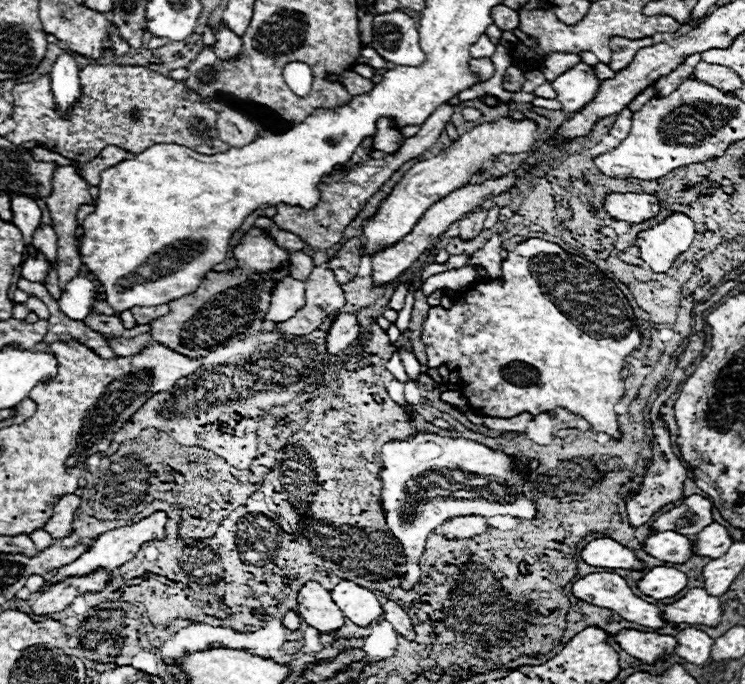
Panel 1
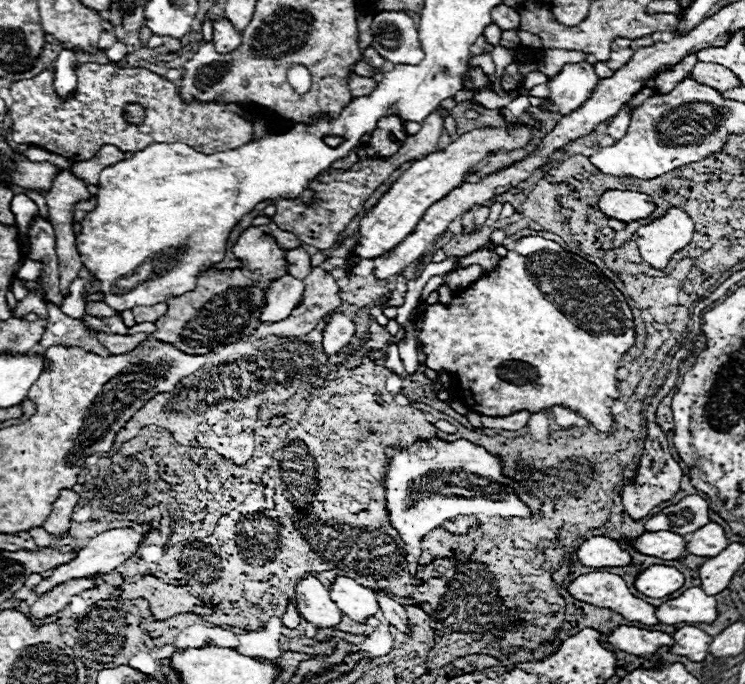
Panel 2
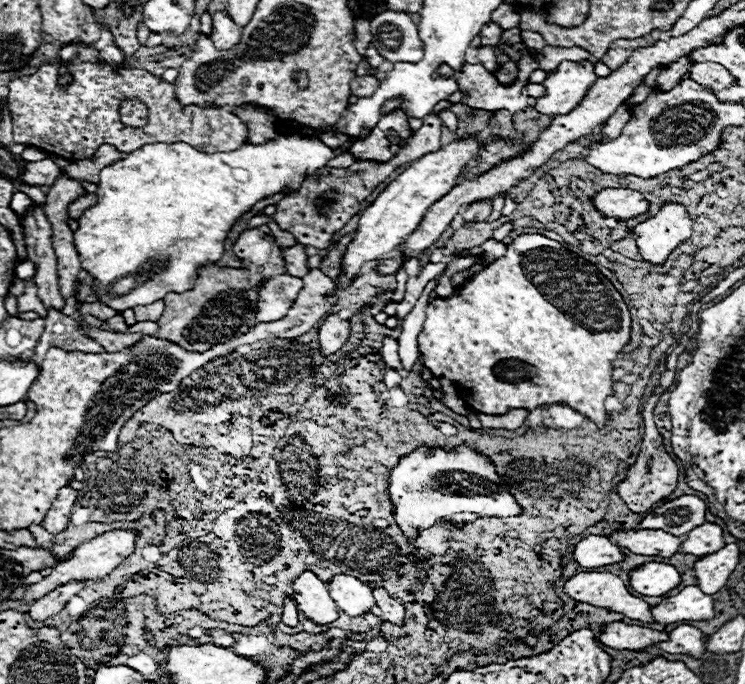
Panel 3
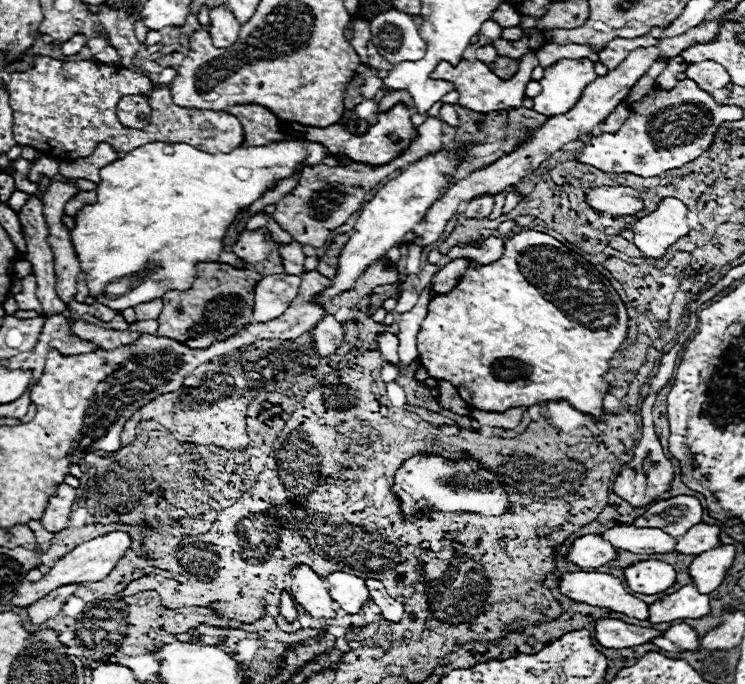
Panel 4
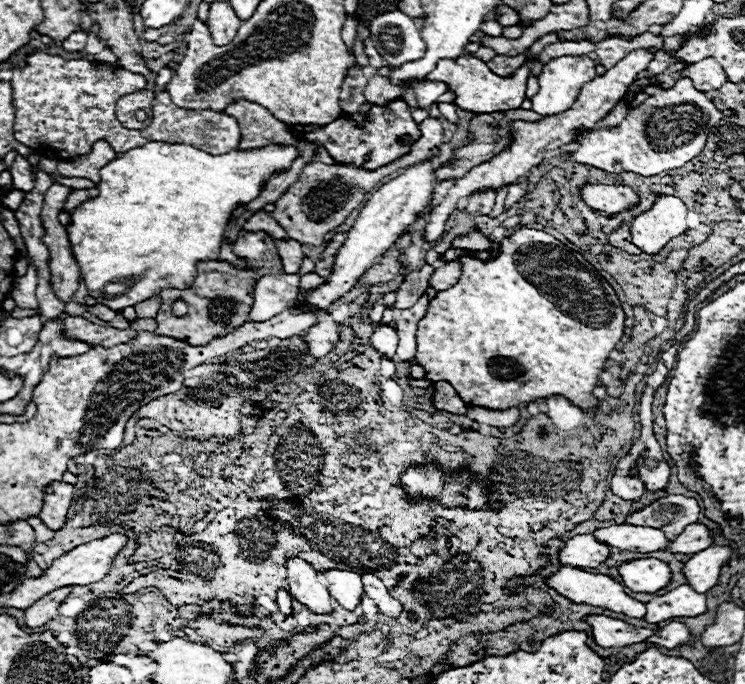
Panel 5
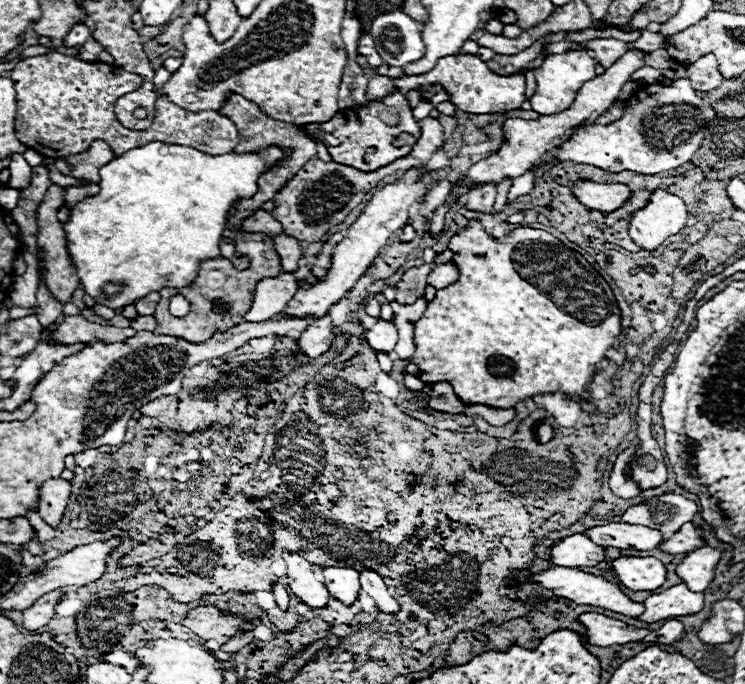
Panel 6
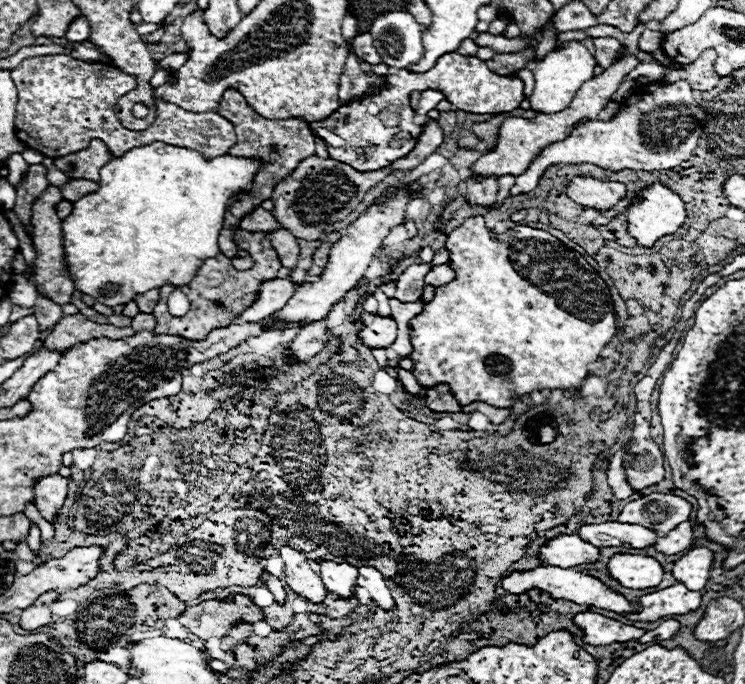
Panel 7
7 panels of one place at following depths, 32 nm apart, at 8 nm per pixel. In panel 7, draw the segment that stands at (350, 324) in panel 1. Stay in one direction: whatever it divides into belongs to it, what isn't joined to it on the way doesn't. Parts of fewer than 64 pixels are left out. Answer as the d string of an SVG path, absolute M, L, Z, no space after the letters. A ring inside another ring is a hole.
M326 318L308 324L292 340L292 350L290 350L292 358L294 360L308 360L308 358L316 356L318 352L324 350L324 346L328 344L328 338L330 338L330 332L326 326Z

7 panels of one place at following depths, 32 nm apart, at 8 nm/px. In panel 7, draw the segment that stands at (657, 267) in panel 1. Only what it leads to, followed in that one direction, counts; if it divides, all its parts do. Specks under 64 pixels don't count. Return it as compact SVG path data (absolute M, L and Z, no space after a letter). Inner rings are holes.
M662 184L644 190L644 202L630 208L628 234L646 248L652 248L662 236L674 234L686 222L686 208L678 194Z

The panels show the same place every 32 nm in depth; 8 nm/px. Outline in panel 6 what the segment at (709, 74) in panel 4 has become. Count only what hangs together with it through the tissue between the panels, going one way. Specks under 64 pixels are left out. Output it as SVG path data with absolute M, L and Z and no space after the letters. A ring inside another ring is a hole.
M704 56L702 60L698 60L694 64L686 64L686 66L678 68L674 72L672 80L678 80L682 76L690 78L694 88L698 88L700 92L710 92L710 90L718 88L720 82L724 80L724 76L718 70L718 62L714 60L714 56Z

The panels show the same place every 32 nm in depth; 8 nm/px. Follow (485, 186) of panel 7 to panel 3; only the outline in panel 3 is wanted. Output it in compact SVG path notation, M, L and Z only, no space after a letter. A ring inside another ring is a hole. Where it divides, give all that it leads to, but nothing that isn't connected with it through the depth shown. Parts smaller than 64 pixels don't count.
M490 200L488 202L480 202L480 204L472 204L470 208L466 208L466 212L462 214L464 216L464 222L486 222L486 218L490 216Z

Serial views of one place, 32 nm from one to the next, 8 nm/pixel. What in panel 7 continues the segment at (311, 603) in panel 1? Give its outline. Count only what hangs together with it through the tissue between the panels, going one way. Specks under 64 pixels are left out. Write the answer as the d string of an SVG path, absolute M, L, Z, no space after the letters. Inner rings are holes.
M282 548L280 556L286 564L286 584L292 588L292 592L300 594L312 604L320 604L328 590L324 588L320 576L310 568L310 562L292 548Z

